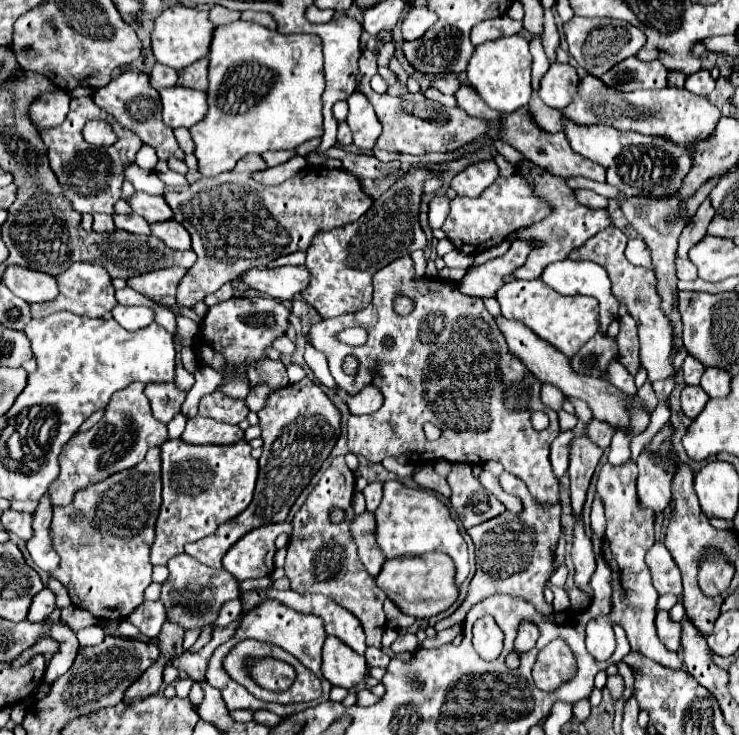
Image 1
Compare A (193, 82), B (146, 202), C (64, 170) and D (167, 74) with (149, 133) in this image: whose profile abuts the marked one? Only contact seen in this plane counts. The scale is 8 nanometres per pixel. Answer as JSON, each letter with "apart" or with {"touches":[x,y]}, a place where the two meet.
{"A":"apart","B":"apart","C":{"touches":[116,121]},"D":{"touches":[150,83]}}

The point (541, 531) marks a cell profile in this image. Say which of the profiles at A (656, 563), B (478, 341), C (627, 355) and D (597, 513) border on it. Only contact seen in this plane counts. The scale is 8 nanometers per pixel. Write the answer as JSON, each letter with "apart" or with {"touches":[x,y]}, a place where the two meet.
{"A":"apart","B":{"touches":[529,492]},"C":"apart","D":"apart"}

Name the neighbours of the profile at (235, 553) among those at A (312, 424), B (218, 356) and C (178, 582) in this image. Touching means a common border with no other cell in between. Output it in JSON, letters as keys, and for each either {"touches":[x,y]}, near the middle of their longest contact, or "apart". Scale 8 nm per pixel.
{"A":{"touches":[245,534]},"B":"apart","C":{"touches":[231,575]}}

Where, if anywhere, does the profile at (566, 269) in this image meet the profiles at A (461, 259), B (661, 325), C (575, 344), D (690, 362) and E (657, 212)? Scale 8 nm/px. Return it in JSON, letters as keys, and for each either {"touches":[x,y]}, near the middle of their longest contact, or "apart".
{"A":"apart","B":{"touches":[604,270]},"C":{"touches":[575,295]},"D":"apart","E":"apart"}

